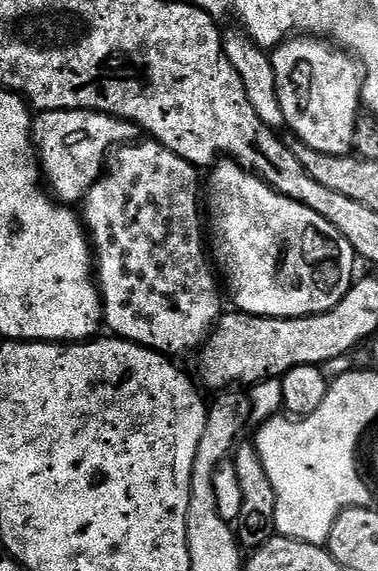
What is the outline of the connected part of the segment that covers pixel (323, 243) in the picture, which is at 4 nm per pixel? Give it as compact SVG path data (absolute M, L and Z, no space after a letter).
M229 158L215 163L210 174L208 232L212 237L212 256L216 261L217 271L224 281L225 287L226 284L230 287L230 296L234 299L233 307L239 312L246 313L247 316L319 316L322 312L332 311L347 296L351 284L356 279L356 273L354 273L356 253L354 247L348 242L348 238L344 238L344 234L340 234L340 230L336 230L336 226L332 226L332 222L320 218L320 214L316 214L316 210L308 210L308 206L300 206L300 202L292 202L292 198L280 195L276 189L269 188L260 177L253 176Z

